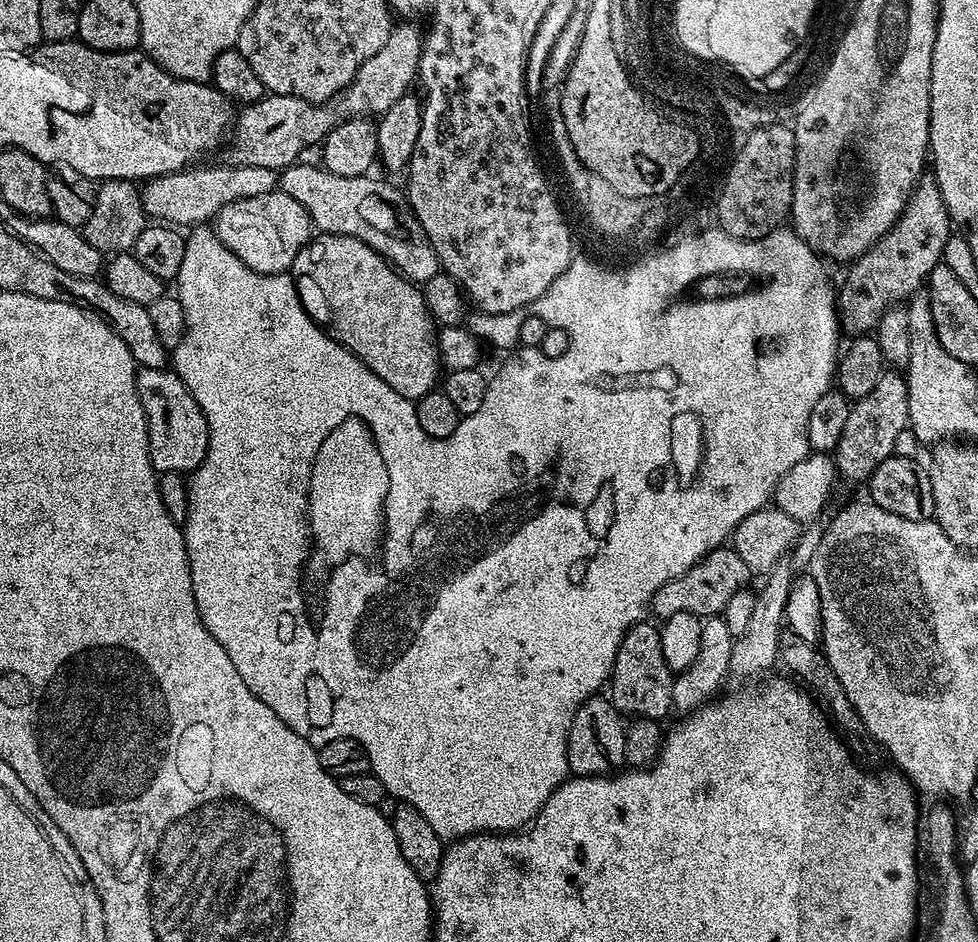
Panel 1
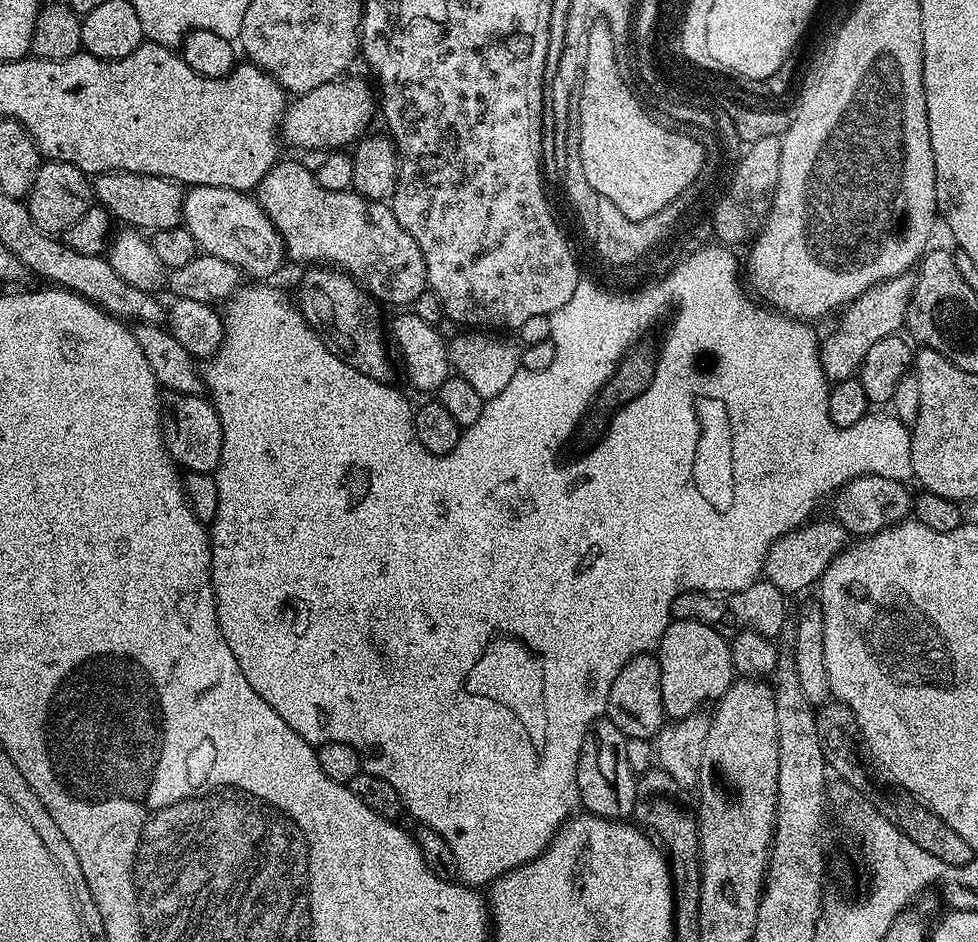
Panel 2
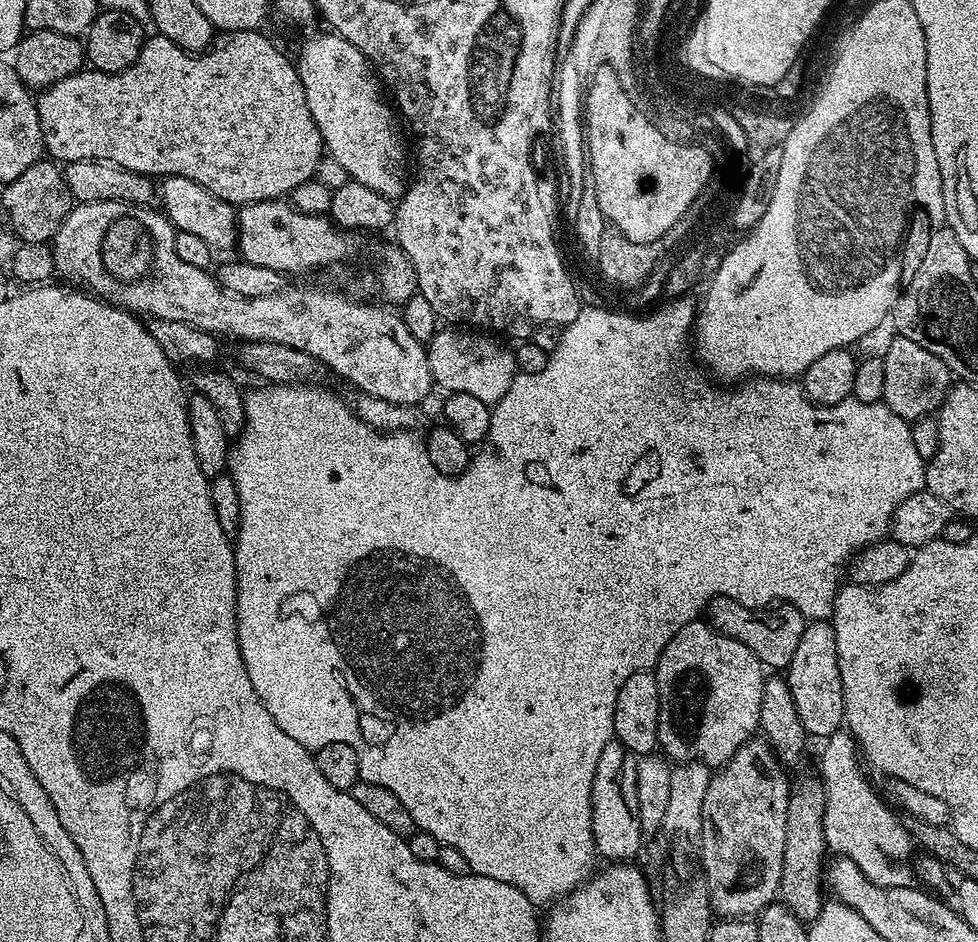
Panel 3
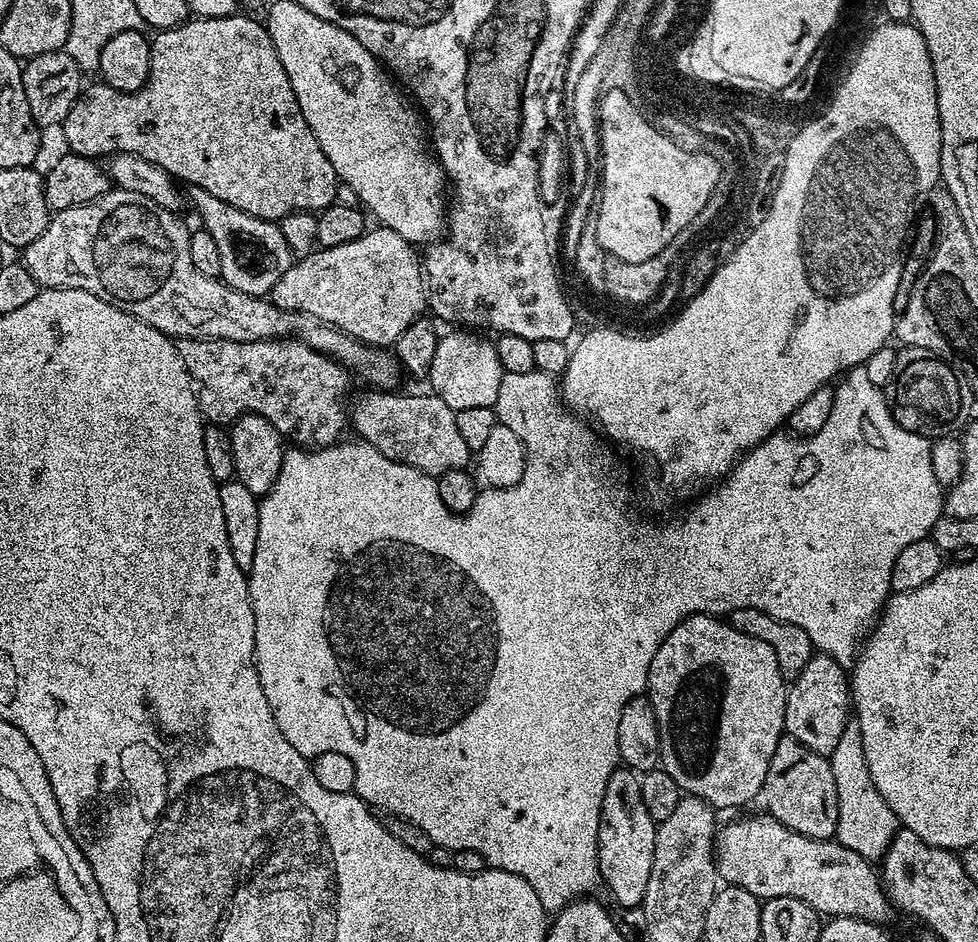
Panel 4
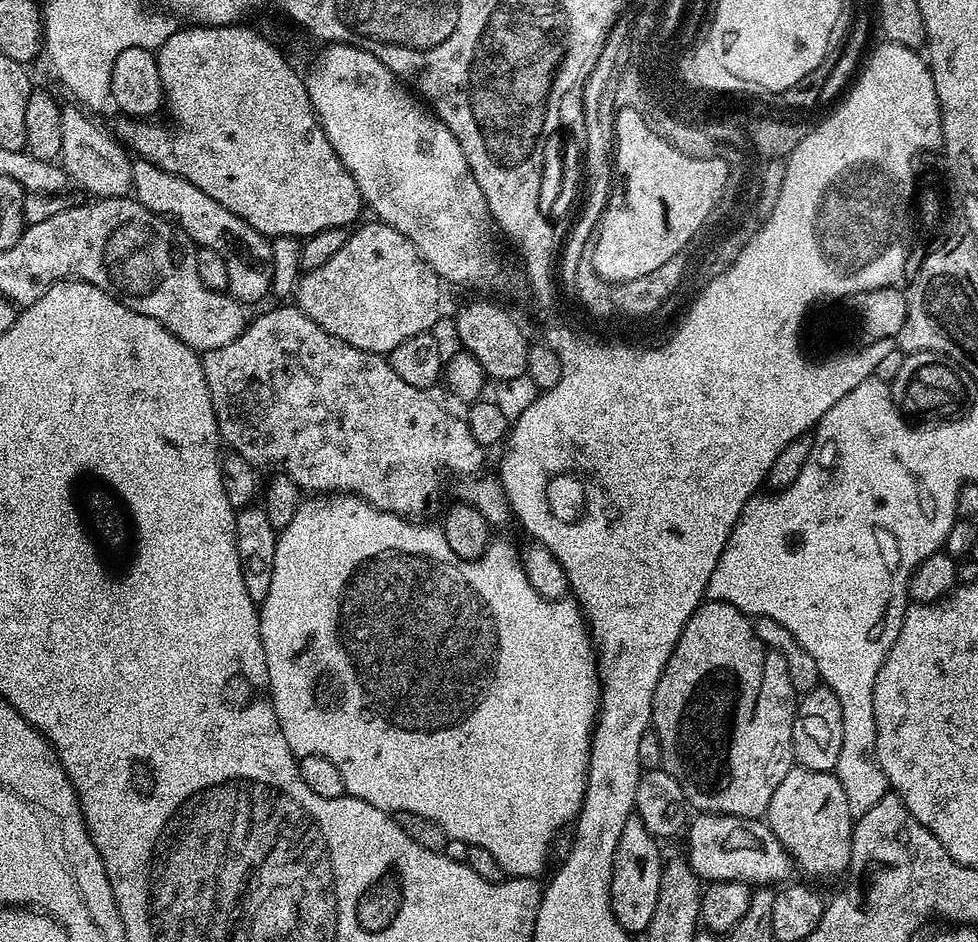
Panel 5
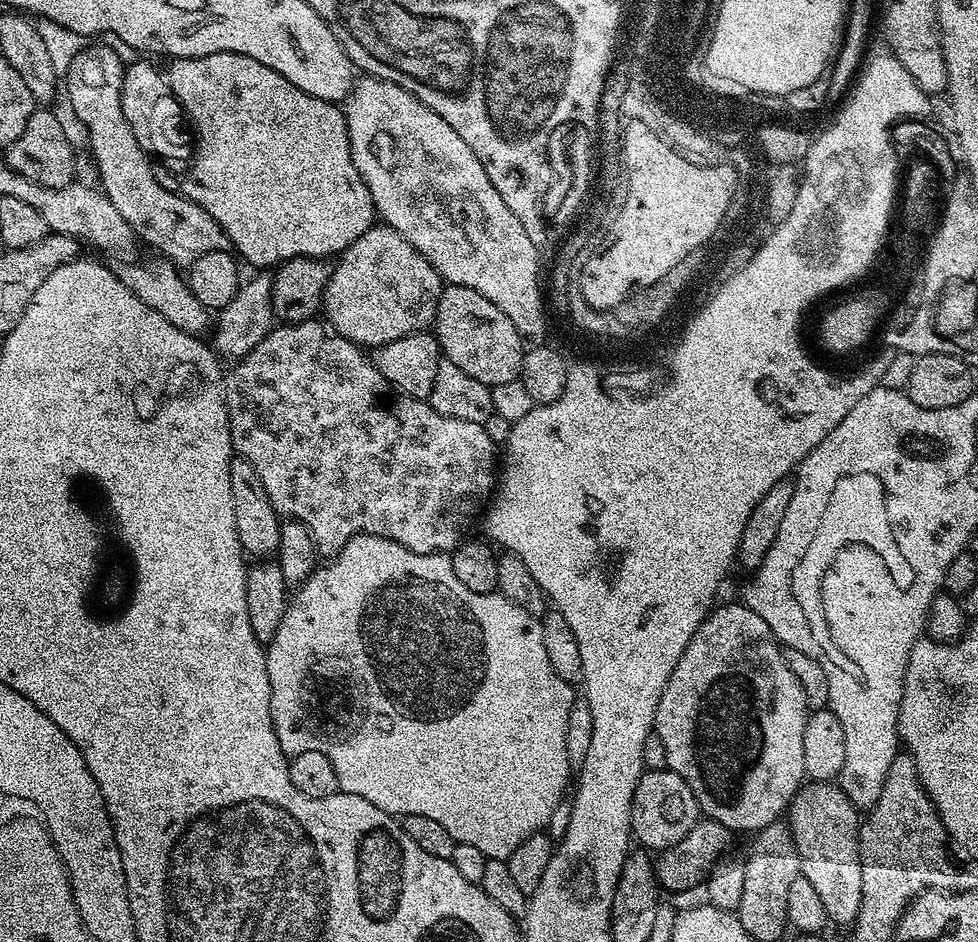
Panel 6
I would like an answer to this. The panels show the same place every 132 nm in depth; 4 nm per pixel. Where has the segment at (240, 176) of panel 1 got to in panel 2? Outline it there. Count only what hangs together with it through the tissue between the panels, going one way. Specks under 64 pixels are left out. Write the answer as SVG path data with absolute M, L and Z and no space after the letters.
M102 172L94 180L94 200L121 225L145 234L181 227L184 218L185 185L167 176L151 176L137 172Z

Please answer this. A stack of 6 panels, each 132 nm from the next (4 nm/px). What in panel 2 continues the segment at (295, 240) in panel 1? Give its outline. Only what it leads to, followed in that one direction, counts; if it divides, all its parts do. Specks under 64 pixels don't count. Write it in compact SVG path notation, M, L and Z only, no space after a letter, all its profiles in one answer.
M218 186L189 187L184 193L182 224L190 230L203 255L222 258L222 262L230 262L241 273L249 272L249 277L272 278L268 276L279 270L280 263L285 263L284 240L255 195Z

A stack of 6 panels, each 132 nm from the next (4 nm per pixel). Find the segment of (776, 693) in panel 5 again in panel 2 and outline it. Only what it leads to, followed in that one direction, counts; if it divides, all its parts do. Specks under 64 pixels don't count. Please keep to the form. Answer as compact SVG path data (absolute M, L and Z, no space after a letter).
M673 619L662 634L658 649L662 674L662 706L665 717L673 721L701 711L705 706L719 701L734 679L732 649L727 639L716 633L710 624L697 620Z

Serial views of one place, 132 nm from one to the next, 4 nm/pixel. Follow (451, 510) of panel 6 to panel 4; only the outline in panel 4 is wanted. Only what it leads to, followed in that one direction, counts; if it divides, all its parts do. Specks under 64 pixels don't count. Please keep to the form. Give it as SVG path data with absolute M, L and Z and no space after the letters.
M185 336L177 339L175 345L182 362L186 362L186 370L196 386L196 397L200 399L200 413L208 424L231 426L240 416L253 412L268 419L284 438L292 436L293 445L303 446L308 450L328 448L345 435L344 424L346 428L350 420L346 411L346 401L350 396L349 369L337 360L323 356L306 342L295 338L234 342L199 340L193 336Z

